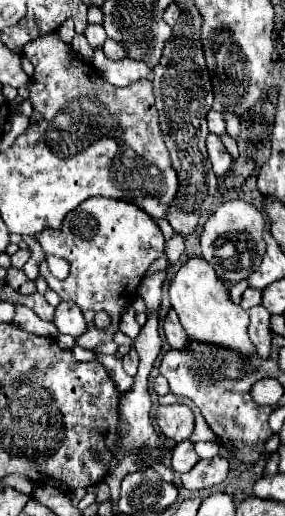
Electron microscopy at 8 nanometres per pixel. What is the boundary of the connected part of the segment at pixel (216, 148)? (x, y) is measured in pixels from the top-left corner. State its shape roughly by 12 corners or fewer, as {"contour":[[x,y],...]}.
{"contour":[[208,135],[214,173],[224,175],[232,157],[218,135]]}

